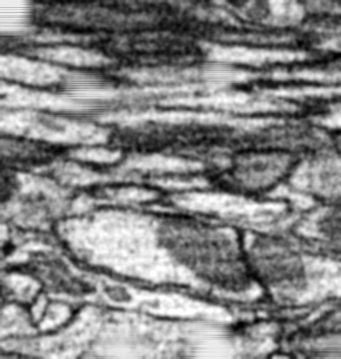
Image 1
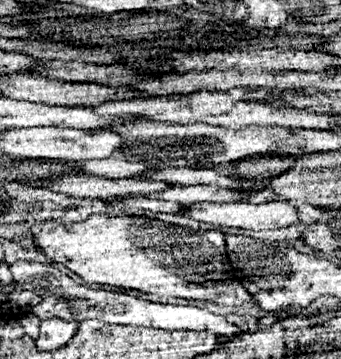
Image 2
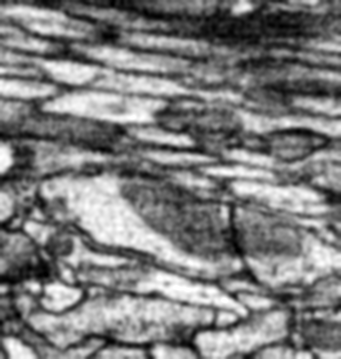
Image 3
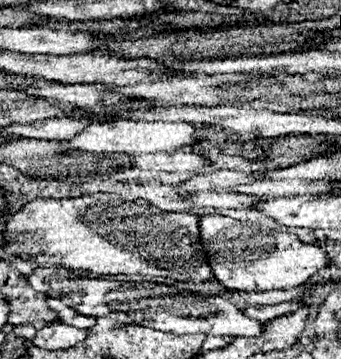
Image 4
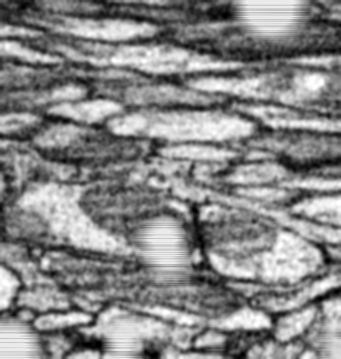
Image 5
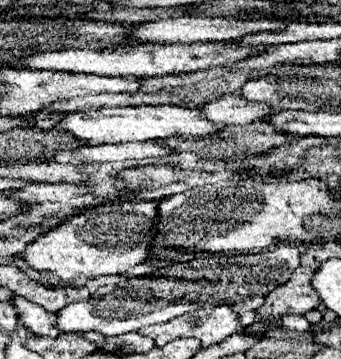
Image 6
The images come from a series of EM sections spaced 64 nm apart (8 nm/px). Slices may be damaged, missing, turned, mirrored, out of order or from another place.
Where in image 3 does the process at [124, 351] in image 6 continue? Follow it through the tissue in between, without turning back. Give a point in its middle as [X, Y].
[225, 319]

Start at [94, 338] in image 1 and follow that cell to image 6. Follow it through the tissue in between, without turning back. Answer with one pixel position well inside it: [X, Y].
[210, 326]

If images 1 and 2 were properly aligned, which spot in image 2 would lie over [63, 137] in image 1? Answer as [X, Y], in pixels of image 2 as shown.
[52, 154]

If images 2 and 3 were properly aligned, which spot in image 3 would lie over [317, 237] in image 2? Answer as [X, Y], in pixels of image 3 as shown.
[331, 225]

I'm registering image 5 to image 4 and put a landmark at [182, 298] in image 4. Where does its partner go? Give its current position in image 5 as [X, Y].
[185, 289]

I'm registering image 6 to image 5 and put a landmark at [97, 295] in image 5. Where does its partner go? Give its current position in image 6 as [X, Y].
[243, 295]

